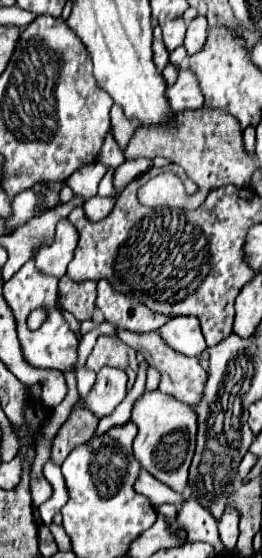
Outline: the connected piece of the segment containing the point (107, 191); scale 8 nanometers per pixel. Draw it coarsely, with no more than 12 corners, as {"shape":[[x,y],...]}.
{"shape":[[107,170],[99,183],[98,195],[115,197],[115,171]]}

